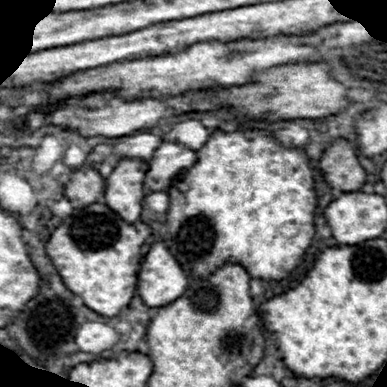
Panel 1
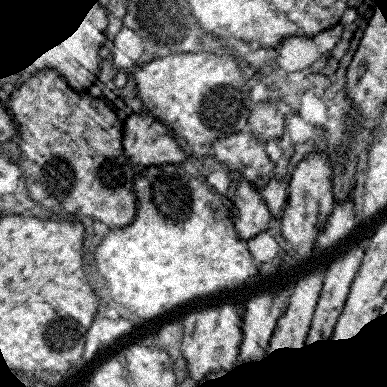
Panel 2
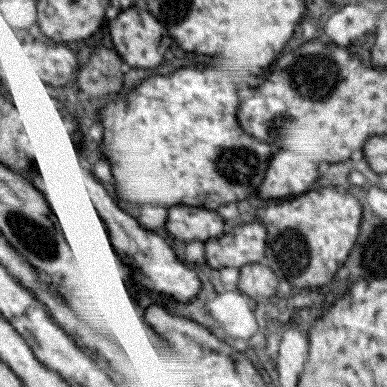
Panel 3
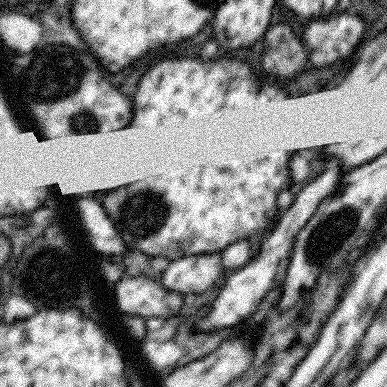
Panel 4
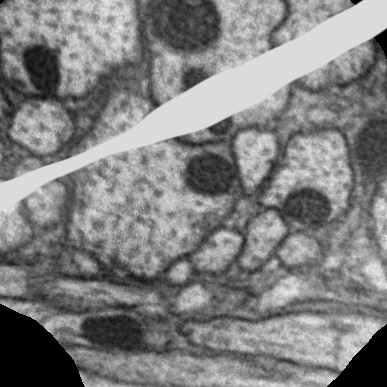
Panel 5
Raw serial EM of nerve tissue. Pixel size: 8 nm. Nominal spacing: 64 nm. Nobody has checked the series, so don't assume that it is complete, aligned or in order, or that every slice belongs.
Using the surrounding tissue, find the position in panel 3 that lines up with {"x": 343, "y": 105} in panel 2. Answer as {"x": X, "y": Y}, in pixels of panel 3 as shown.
{"x": 232, "y": 355}

